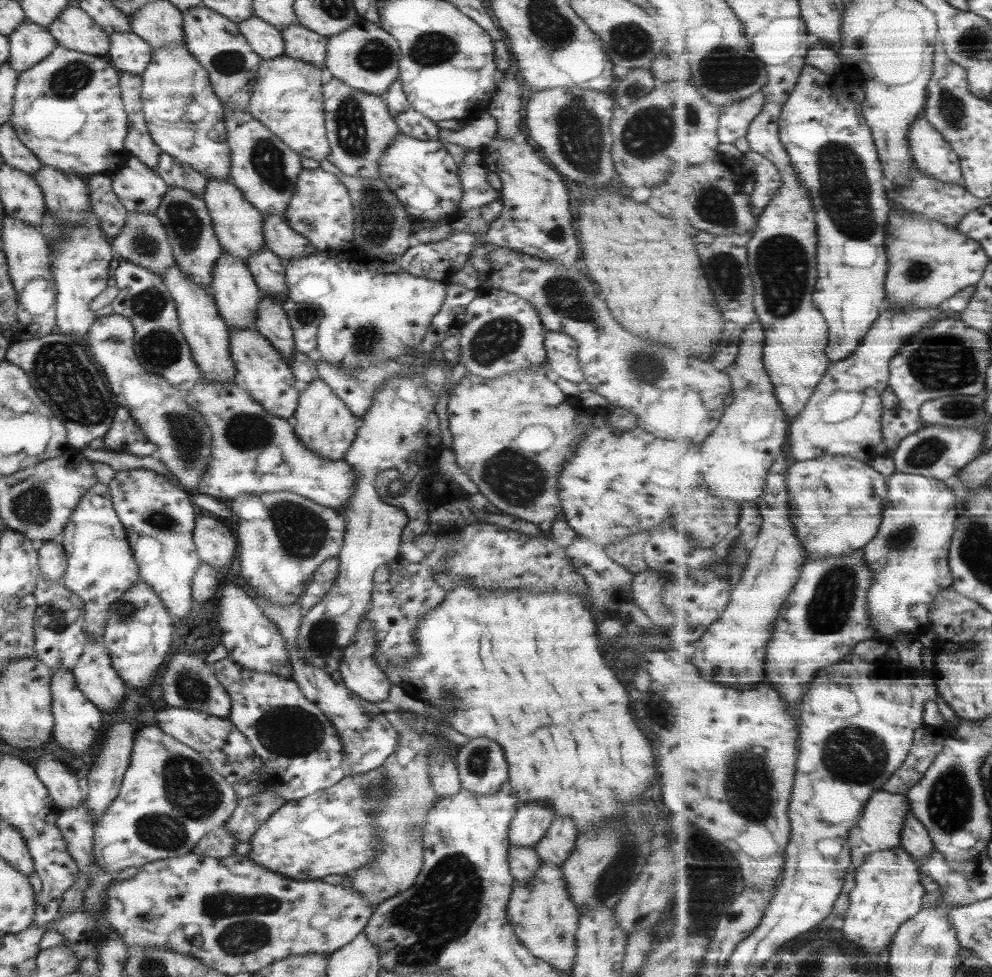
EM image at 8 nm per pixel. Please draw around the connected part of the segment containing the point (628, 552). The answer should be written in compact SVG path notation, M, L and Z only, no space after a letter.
M642 531L623 537L619 543L613 543L605 549L606 556L622 566L633 576L646 569L641 550L649 539L648 532Z

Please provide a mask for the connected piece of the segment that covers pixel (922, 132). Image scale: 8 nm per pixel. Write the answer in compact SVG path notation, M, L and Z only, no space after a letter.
M924 113L915 119L908 138L913 160L923 174L934 176L941 182L962 184L964 174L959 155L927 121Z

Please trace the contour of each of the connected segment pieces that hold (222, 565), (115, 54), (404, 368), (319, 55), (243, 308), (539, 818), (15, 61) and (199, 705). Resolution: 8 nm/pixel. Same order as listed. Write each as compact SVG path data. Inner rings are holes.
M199 511L193 524L191 536L198 559L223 572L235 552L233 530L227 529L219 518Z
M130 30L128 32L112 32L108 35L108 39L106 58L110 64L118 72L128 72L133 76L140 76L147 63L150 62L151 47Z
M310 355L316 362L319 378L333 391L353 416L361 420L361 416L371 406L373 395L380 388L382 382L394 374L408 372L411 365L395 362L390 358L379 364L355 370L343 370L330 362Z
M297 22L281 29L284 54L301 63L309 63L313 67L324 67L325 45L327 38L307 31Z
M222 252L217 261L213 263L211 270L209 288L211 288L215 306L219 316L224 320L226 328L253 327L256 319L256 308L261 296L246 263L239 258L234 258L228 252Z
M530 800L519 805L509 821L508 844L533 846L544 834L555 816L544 800Z
M23 20L8 40L8 65L18 75L45 59L56 46L55 39L47 32L46 27Z
M182 651L173 655L161 674L161 696L173 708L188 708L217 718L228 718L230 698L213 676L209 664L192 653Z

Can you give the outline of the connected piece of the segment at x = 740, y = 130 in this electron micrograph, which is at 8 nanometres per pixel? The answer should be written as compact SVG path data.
M759 92L743 102L721 107L720 141L734 144L739 139L745 139L753 121L764 111L765 103L766 94Z

